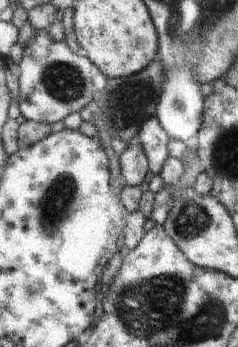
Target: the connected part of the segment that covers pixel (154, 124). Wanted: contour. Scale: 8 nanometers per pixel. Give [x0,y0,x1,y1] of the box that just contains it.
[139,116,172,175]

